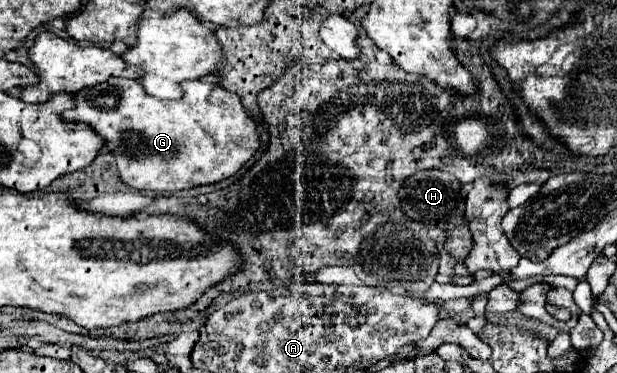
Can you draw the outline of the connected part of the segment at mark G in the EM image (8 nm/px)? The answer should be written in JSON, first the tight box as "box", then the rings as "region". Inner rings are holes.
{"box":[62,77,260,191],"region":[[[110,77],[104,83],[74,93],[74,107],[64,111],[62,119],[68,123],[90,125],[106,141],[106,147],[110,147],[110,153],[116,157],[122,183],[136,191],[182,191],[196,185],[216,183],[234,175],[254,155],[254,151],[260,145],[256,123],[242,107],[240,97],[226,91],[220,85],[184,81],[180,83],[180,87],[184,91],[182,99],[162,101],[146,95],[142,85],[134,79]]]}

